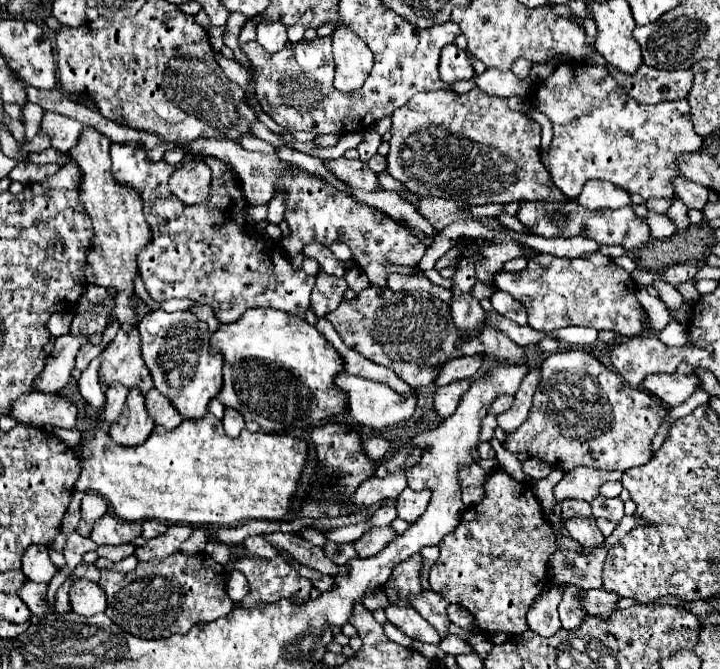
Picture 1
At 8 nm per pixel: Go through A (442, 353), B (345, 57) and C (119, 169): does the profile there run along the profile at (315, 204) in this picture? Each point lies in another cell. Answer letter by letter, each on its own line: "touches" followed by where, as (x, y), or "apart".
A: touches (379, 287)
B: apart
C: touches (283, 250)

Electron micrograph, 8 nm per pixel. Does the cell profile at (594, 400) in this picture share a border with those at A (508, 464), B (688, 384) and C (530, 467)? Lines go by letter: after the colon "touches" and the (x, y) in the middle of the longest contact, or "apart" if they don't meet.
A: touches (512, 454)
B: touches (655, 396)
C: touches (539, 459)

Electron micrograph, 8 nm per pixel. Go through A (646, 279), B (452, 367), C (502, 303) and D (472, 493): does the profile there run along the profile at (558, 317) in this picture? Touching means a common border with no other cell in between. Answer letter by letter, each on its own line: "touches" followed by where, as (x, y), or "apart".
A: touches (634, 280)
B: apart
C: touches (517, 301)
D: apart

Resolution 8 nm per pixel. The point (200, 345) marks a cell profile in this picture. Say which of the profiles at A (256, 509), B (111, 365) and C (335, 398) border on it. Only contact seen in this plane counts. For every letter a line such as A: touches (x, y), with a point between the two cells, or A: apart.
A: touches (197, 420)
B: touches (144, 359)
C: touches (222, 365)

